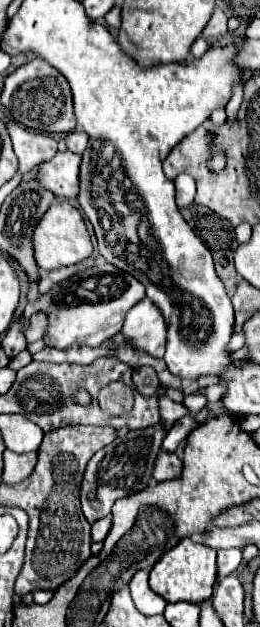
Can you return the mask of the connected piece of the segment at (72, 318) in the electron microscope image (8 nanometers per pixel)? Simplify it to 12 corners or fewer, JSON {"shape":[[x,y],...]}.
{"shape":[[108,262],[82,268],[26,310],[46,346],[98,346],[146,296]]}

